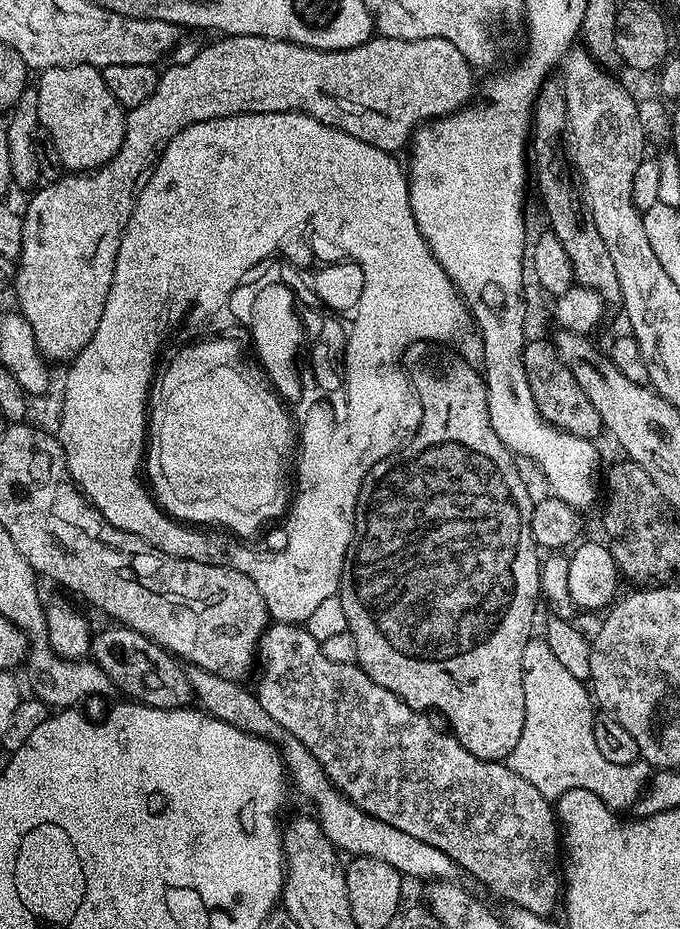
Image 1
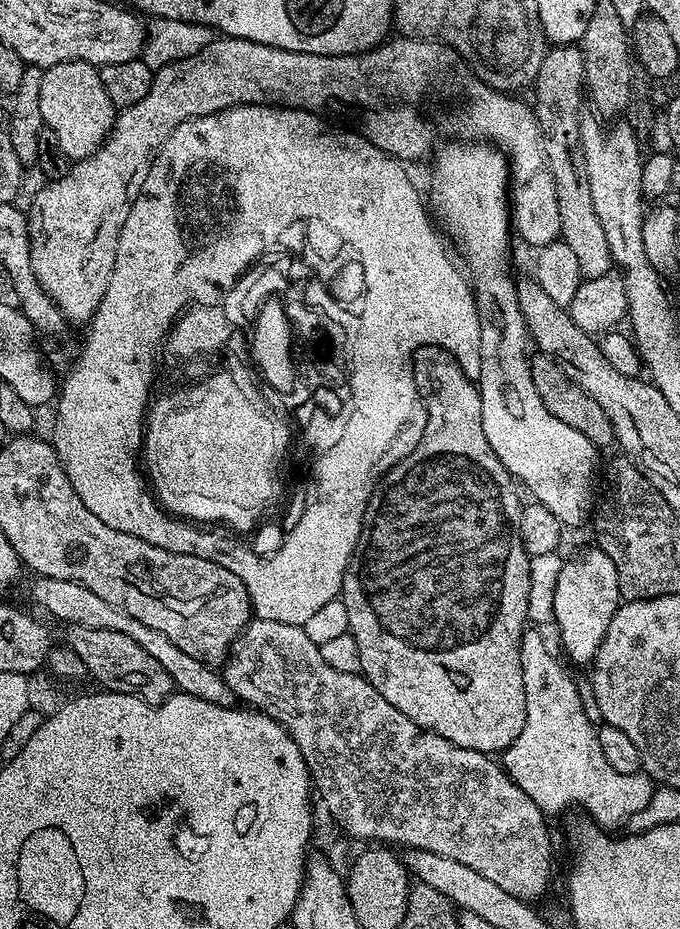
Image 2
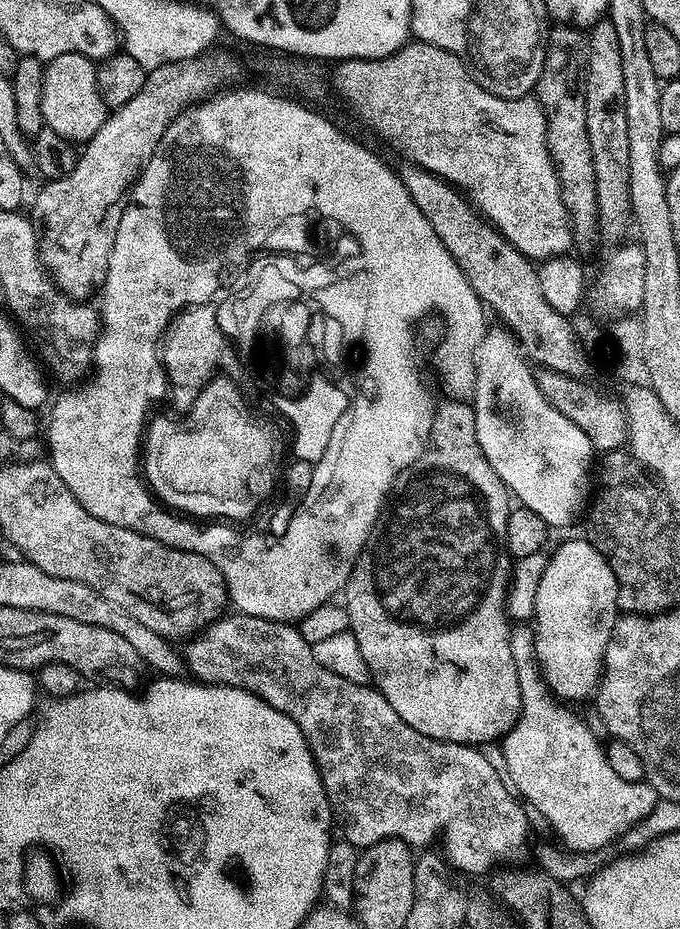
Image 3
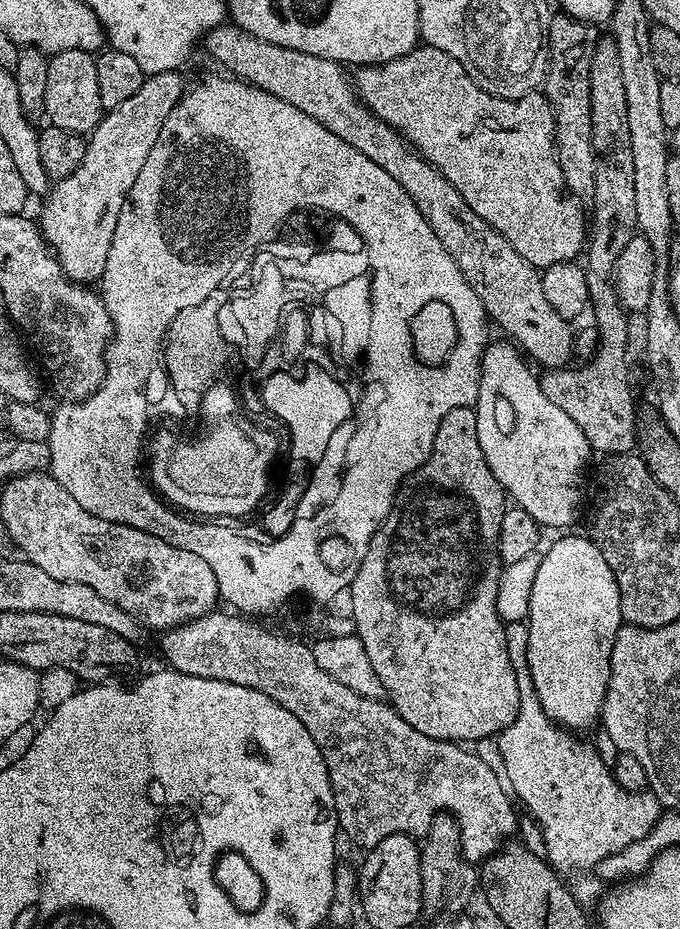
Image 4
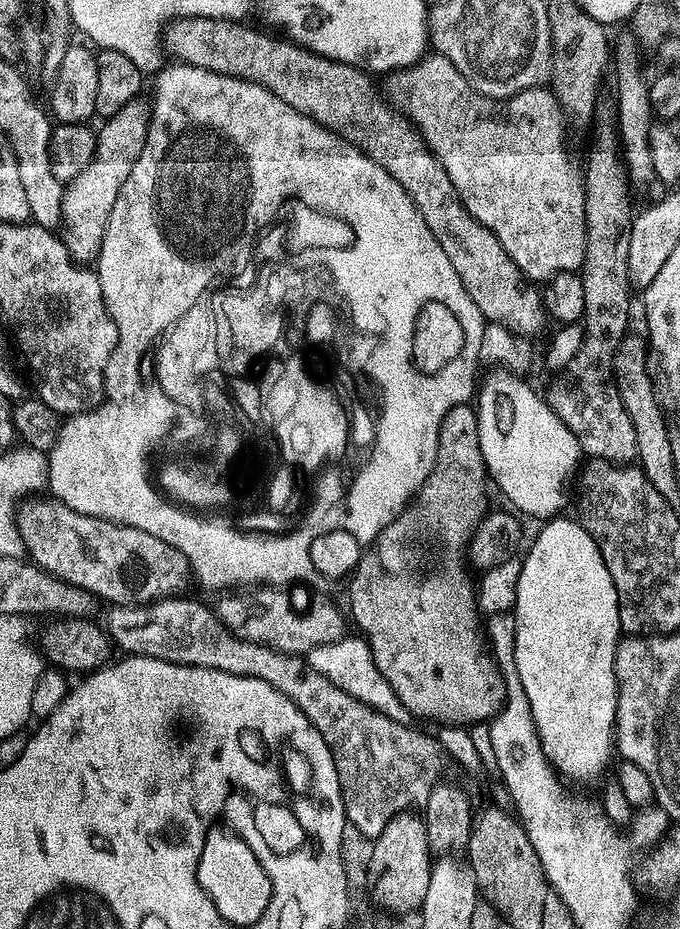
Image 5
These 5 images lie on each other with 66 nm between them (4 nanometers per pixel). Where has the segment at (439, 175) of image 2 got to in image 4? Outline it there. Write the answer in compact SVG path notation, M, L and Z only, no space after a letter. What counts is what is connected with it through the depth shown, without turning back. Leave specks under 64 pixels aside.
M499 338L487 345L483 356L480 358L480 389L478 390L478 398L474 405L476 414L476 429L478 430L478 442L482 446L482 454L486 458L486 462L490 466L490 470L494 474L494 478L499 482L501 488L509 497L514 499L515 507L526 510L526 514L530 514L530 518L534 518L545 529L548 528L564 528L576 516L576 507L580 504L580 483L584 480L584 467L588 464L588 456L590 457L590 449L586 438L582 434L582 430L578 430L570 417L563 410L558 410L558 406L554 406L554 402L550 402L550 398L546 398L546 394L542 394L542 386L540 385L537 373L532 373L528 369L529 361L522 355L521 349L515 343L509 342L507 339Z

